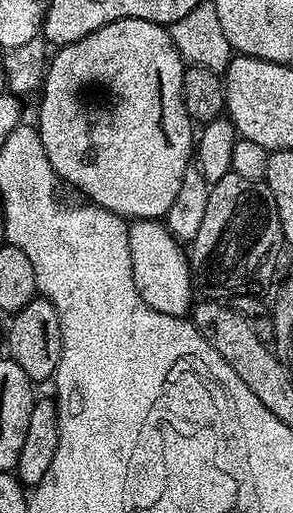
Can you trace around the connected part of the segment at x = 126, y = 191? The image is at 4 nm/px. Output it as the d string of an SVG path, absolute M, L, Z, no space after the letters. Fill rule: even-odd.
M124 18L108 26L100 26L100 30L76 42L61 45L55 52L58 53L55 56L53 53L49 57L46 66L46 78L40 89L42 101L38 104L38 121L36 121L40 142L44 146L44 154L48 154L48 162L52 166L55 177L59 181L67 180L72 187L79 188L90 199L87 201L91 205L115 212L117 216L134 220L158 220L165 217L168 206L176 202L176 193L180 190L180 178L184 178L184 170L191 167L192 153L196 148L196 128L186 112L182 97L184 61L176 50L169 31L163 25L153 24L147 20Z

